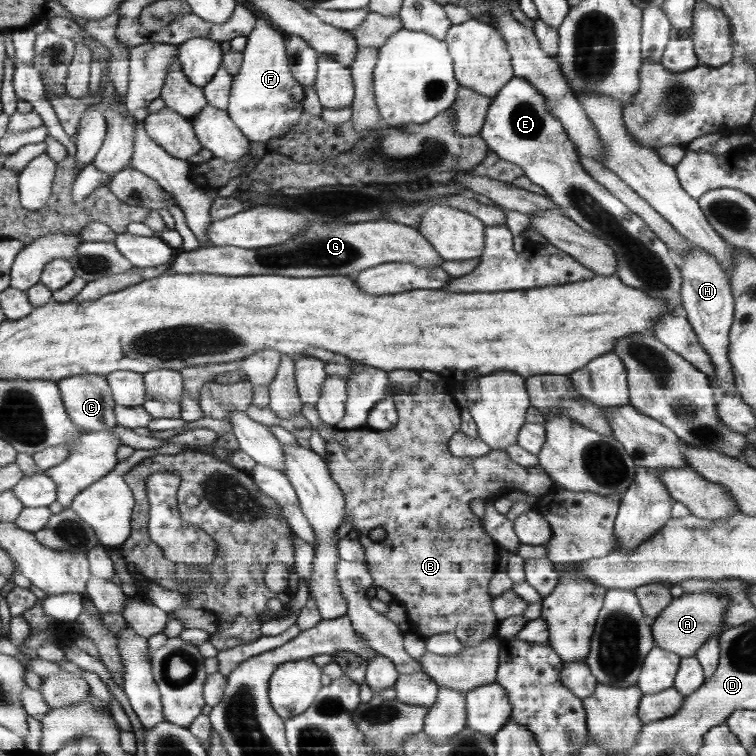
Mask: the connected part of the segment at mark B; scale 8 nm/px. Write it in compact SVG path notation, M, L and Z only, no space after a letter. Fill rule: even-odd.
M422 379L417 388L408 392L395 392L393 398L397 408L397 423L388 430L376 431L372 428L361 427L356 429L336 429L334 428L331 437L325 443L325 461L328 465L329 473L335 480L335 483L341 488L345 498L344 507L344 524L350 522L354 530L360 533L360 544L366 552L366 563L370 567L374 580L378 585L382 585L394 597L394 601L401 604L406 609L406 614L412 624L412 632L425 637L434 637L435 634L450 633L453 634L464 646L471 647L480 645L484 641L491 640L492 637L501 639L498 635L499 619L496 618L495 611L492 610L490 604L490 594L488 594L488 585L494 570L496 570L496 546L494 540L484 532L482 522L474 516L471 509L473 500L486 501L495 500L508 489L515 488L523 490L532 495L544 495L553 488L553 480L543 471L540 466L524 467L520 466L513 460L510 460L507 452L502 449L492 449L488 454L474 458L473 456L454 456L449 449L449 442L452 436L458 432L460 428L460 412L458 406L454 404L452 396L448 394L432 394L432 392L420 392L426 388L426 384L430 382ZM375 528L382 528L386 532L383 540L374 541L368 536L370 531Z

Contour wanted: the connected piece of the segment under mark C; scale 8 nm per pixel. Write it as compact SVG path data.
M82 374L79 376L67 377L58 382L62 392L63 402L72 421L80 430L104 430L113 428L118 424L115 409L118 404L111 394L111 386L102 374Z

